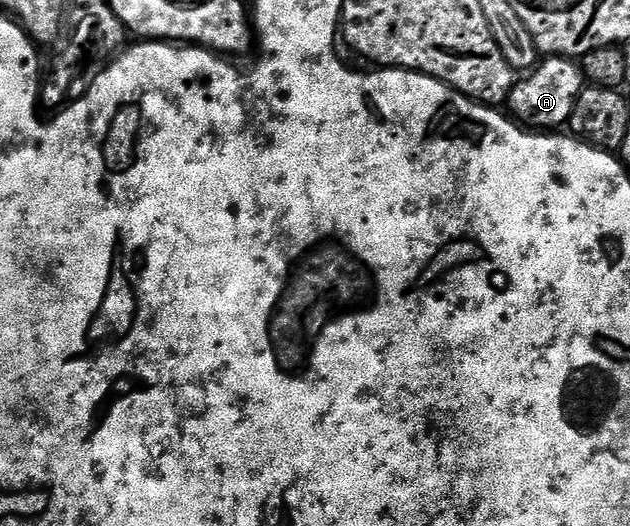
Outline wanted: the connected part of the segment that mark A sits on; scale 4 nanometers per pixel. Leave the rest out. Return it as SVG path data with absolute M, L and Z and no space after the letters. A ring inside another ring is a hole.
M550 55L542 58L528 74L514 82L507 100L508 114L529 129L549 133L564 128L571 117L571 109L575 109L579 93L586 86L587 80L581 71L580 62L563 55Z

